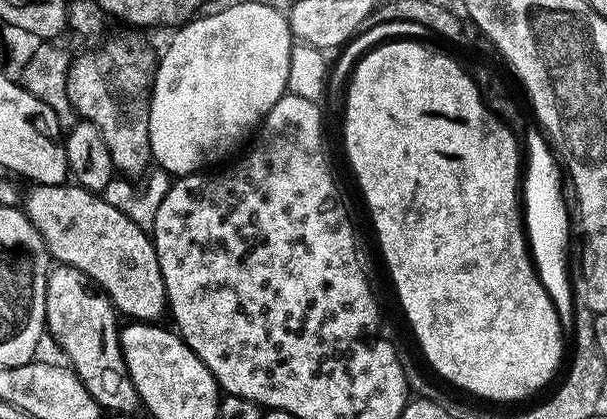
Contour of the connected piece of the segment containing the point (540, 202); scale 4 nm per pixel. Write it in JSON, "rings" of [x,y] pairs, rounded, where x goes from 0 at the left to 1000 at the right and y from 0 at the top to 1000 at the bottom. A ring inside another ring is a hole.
{"rings":[[[888,320],[863,344],[863,427],[857,439],[857,477],[863,489],[863,542],[873,606],[886,644],[890,673],[906,704],[923,768],[928,804],[946,797],[946,740],[949,716],[939,690],[939,659],[932,652],[932,580],[939,573],[942,516],[932,508],[932,487],[926,480],[926,430],[923,391],[909,360],[898,322]],[[914,382],[914,384],[913,384]],[[919,411],[921,420],[919,422]]]}

